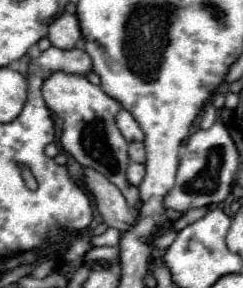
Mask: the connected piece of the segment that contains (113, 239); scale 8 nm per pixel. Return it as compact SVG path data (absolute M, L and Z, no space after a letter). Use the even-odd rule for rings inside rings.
M108 228L105 233L100 236L93 236L91 243L94 247L99 246L116 246L119 243L120 232L114 228Z

